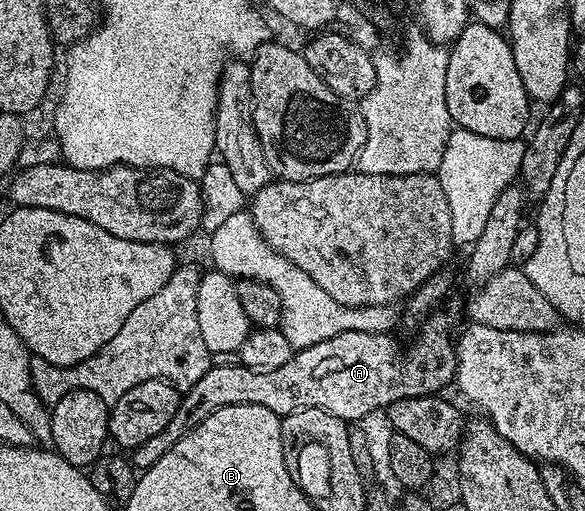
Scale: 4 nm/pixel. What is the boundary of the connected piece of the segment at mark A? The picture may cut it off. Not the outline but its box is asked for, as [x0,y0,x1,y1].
[129,311,455,471]

